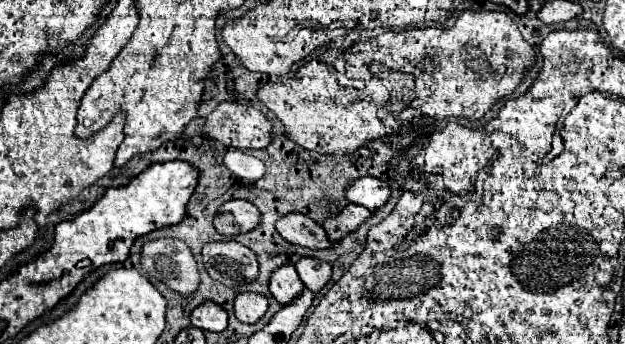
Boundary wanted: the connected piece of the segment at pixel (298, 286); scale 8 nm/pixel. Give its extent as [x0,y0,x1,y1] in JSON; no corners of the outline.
[270,265,304,305]

